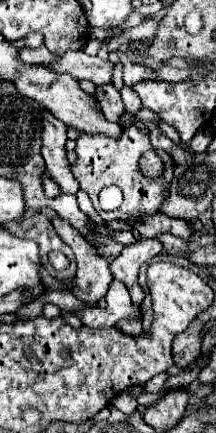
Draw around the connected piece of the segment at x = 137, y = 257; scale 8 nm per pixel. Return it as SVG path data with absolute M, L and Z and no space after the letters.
M137 238L133 244L125 246L121 254L111 262L113 276L127 286L133 304L143 302L143 290L137 284L137 272L141 264L145 264L147 260L151 260L161 252L163 252L163 244L157 238Z

